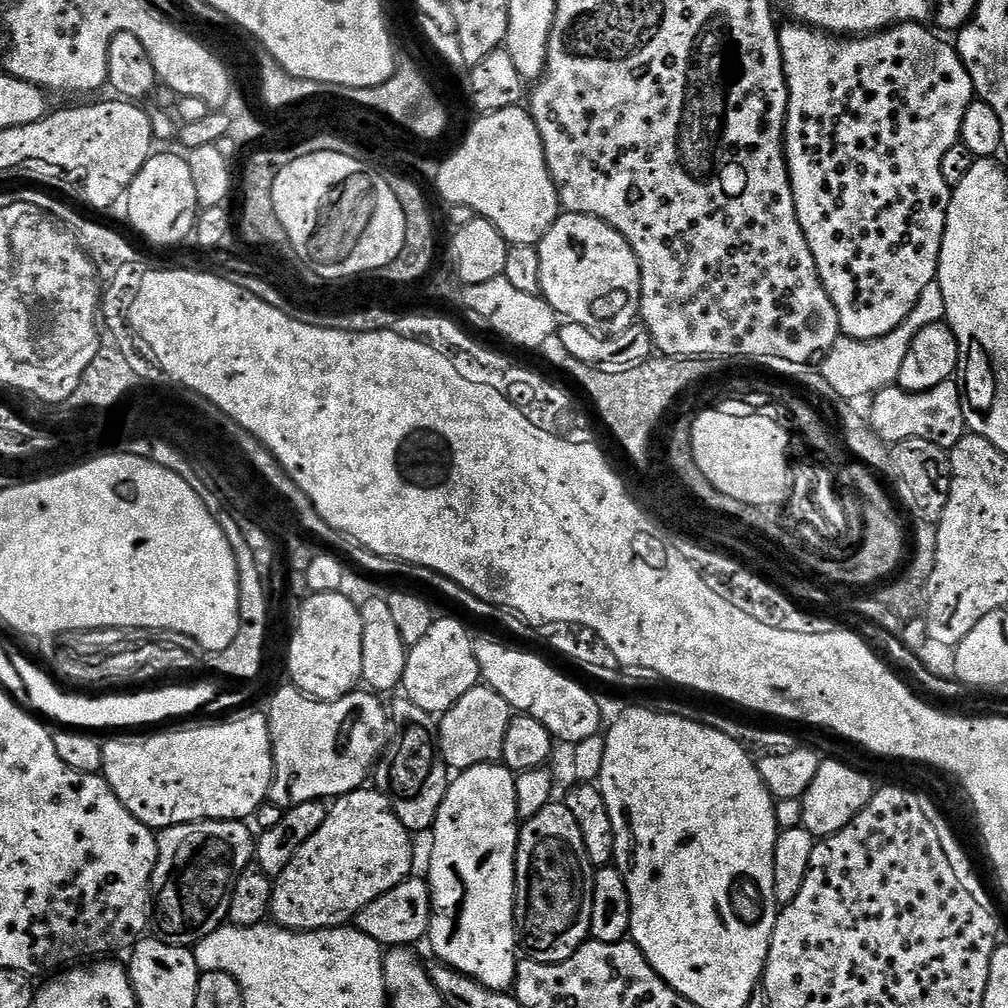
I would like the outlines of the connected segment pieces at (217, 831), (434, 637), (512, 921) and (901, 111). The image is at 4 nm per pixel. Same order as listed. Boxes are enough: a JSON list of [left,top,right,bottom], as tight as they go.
[[151,820,254,946],[402,614,481,714],[426,762,522,992],[778,22,974,340]]

